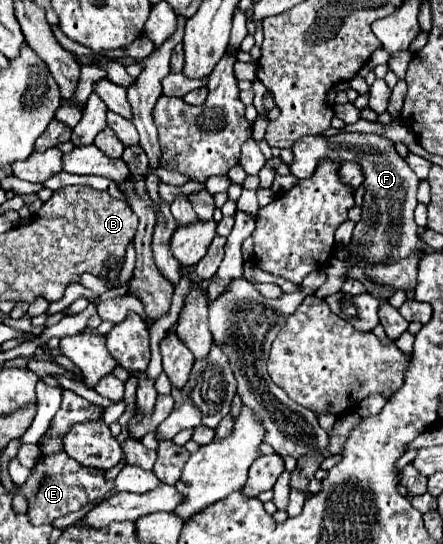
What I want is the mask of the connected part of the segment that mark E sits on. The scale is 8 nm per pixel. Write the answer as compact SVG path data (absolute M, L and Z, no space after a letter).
M64 450L54 454L44 454L36 466L30 470L28 480L18 486L18 494L28 500L28 518L34 526L52 524L54 520L78 512L80 508L92 504L94 500L104 498L114 490L114 480L106 480L106 470L94 470L90 466L82 466L74 462Z

